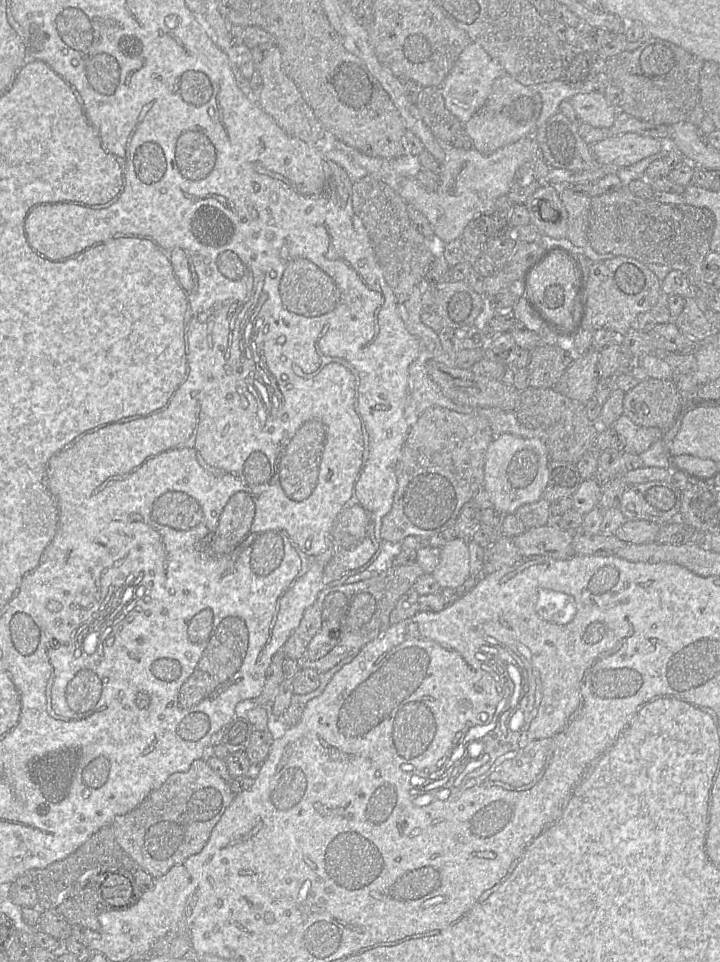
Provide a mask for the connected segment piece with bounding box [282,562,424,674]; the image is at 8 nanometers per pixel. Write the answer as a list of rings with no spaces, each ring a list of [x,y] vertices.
[[[416,562],[390,565],[370,579],[322,590],[316,601],[304,612],[282,651],[286,657],[294,659],[301,669],[312,668],[320,674],[325,673],[351,653],[358,653],[391,626],[389,617],[397,601],[423,573]]]

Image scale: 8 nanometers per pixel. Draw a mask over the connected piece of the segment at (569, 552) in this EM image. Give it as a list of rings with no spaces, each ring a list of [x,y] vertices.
[[[553,522],[536,528],[528,528],[513,537],[515,546],[522,556],[546,556],[567,560],[574,556],[575,532],[561,530]]]

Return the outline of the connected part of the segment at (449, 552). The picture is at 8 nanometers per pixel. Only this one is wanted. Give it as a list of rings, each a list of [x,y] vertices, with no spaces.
[[[454,537],[440,549],[439,563],[431,575],[441,588],[456,589],[470,575],[468,541]]]

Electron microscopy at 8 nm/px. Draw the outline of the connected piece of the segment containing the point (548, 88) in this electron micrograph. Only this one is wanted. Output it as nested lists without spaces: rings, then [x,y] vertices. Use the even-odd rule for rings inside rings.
[[[561,80],[539,83],[527,86],[539,93],[542,99],[542,110],[537,120],[537,128],[543,125],[551,116],[559,112],[559,105],[564,100],[569,100],[580,89],[571,88]]]

